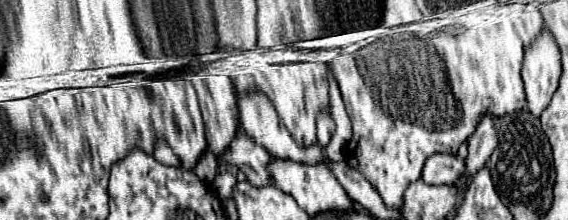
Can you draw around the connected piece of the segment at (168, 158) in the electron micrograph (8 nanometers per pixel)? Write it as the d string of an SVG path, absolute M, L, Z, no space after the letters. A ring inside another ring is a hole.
M158 140L158 142L156 142L154 158L156 158L160 164L166 164L166 166L180 166L178 156L170 150L170 146L168 146L164 140Z

